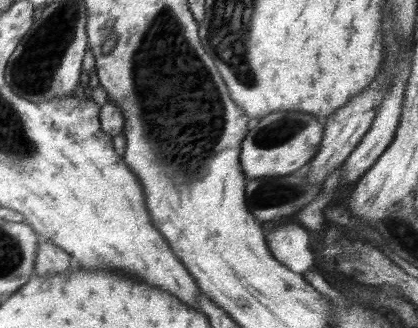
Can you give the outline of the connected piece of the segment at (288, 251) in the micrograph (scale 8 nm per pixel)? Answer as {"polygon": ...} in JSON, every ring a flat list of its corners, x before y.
{"polygon":[[287,224,275,227,267,234,270,254,295,273,303,274,311,269,313,250,311,234,302,225]]}

